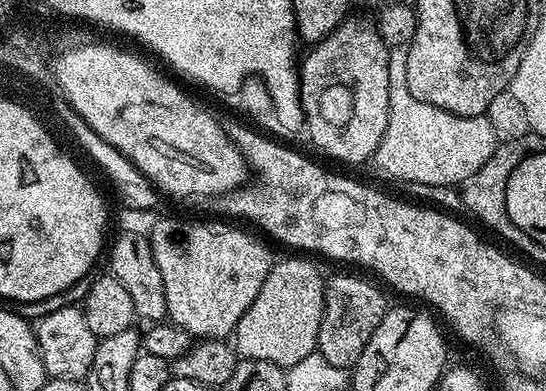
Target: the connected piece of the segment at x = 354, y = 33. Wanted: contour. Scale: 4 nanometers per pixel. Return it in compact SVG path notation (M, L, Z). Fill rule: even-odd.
M346 18L342 21L329 35L320 39L318 43L312 44L308 48L305 59L300 60L299 63L299 78L301 80L301 108L305 114L304 130L309 131L309 139L326 155L329 159L338 159L341 163L361 163L372 160L373 154L380 141L383 139L384 130L387 129L388 121L388 57L390 48L384 43L383 37L380 36L379 31L372 22L369 23L365 19Z

